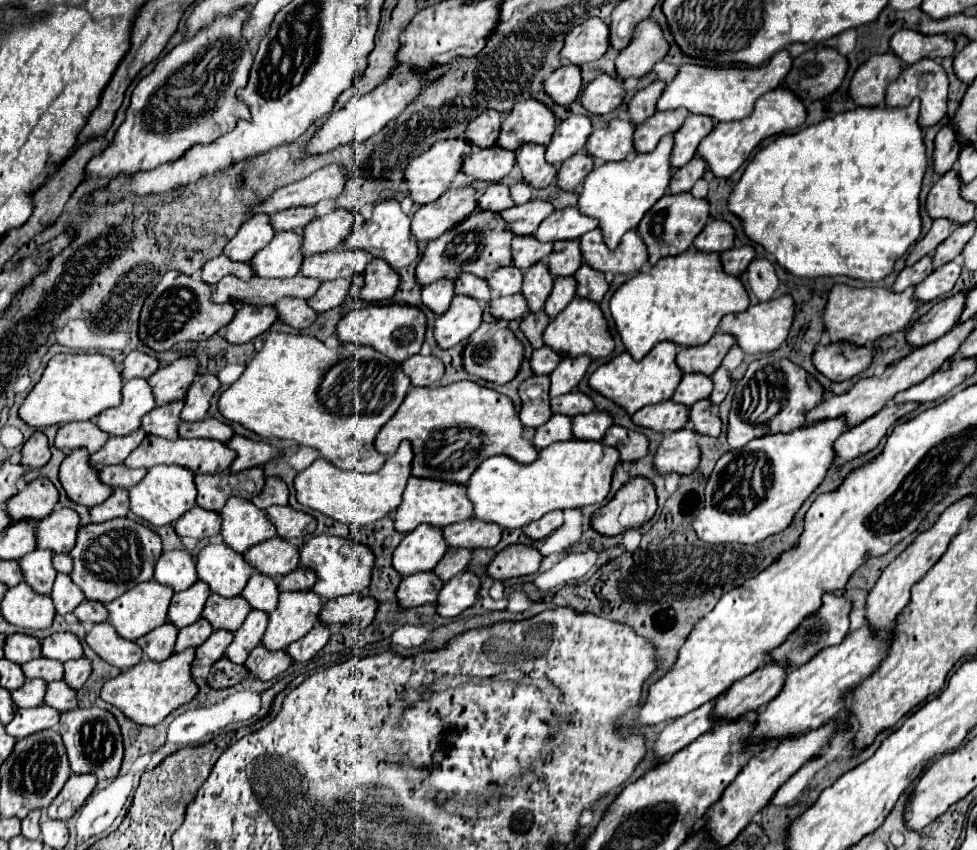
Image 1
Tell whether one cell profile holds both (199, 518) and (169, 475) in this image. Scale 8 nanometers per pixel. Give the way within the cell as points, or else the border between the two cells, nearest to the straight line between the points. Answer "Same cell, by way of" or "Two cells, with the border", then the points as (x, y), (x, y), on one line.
Two cells, with the border (173, 524), (175, 523), (175, 521), (178, 521), (178, 518), (181, 518), (186, 512), (189, 512), (192, 508), (194, 508), (194, 506), (197, 505)

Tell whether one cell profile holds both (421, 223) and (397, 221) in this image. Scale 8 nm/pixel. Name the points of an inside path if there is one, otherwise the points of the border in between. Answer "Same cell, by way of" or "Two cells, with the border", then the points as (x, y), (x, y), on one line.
Two cells, with the border (411, 217), (412, 234), (414, 234), (416, 240), (418, 240), (418, 242), (421, 245)

